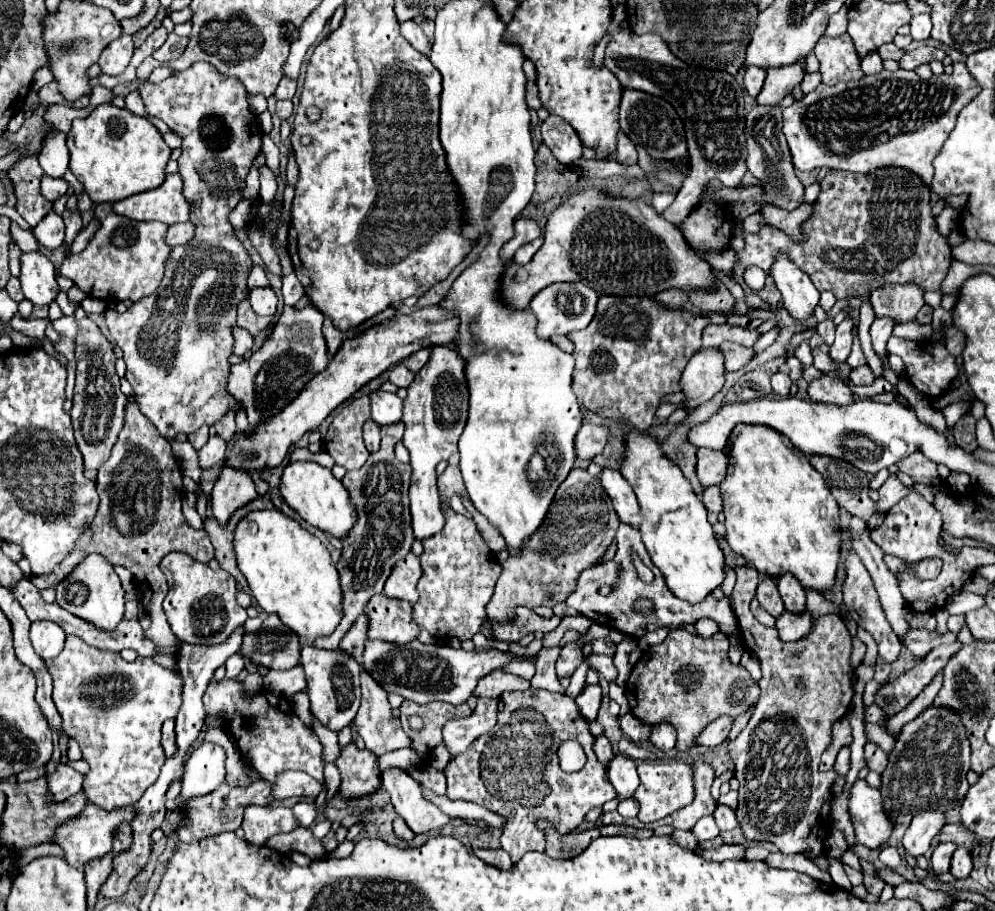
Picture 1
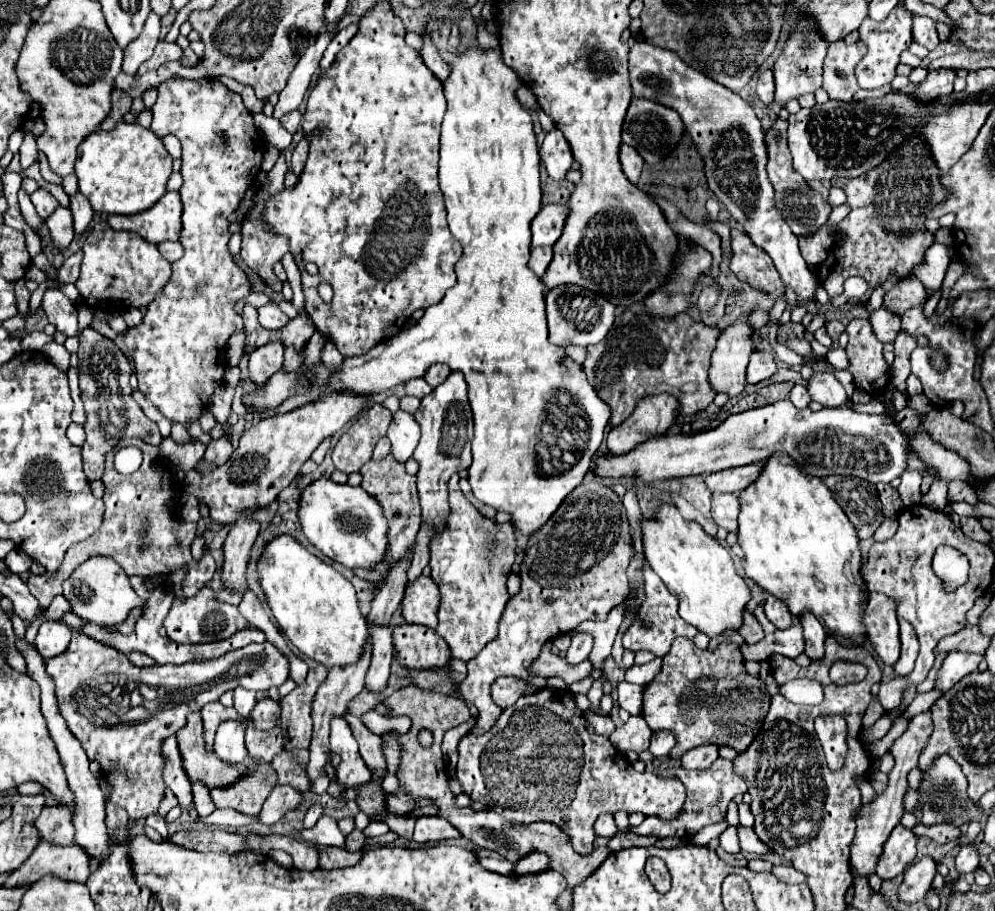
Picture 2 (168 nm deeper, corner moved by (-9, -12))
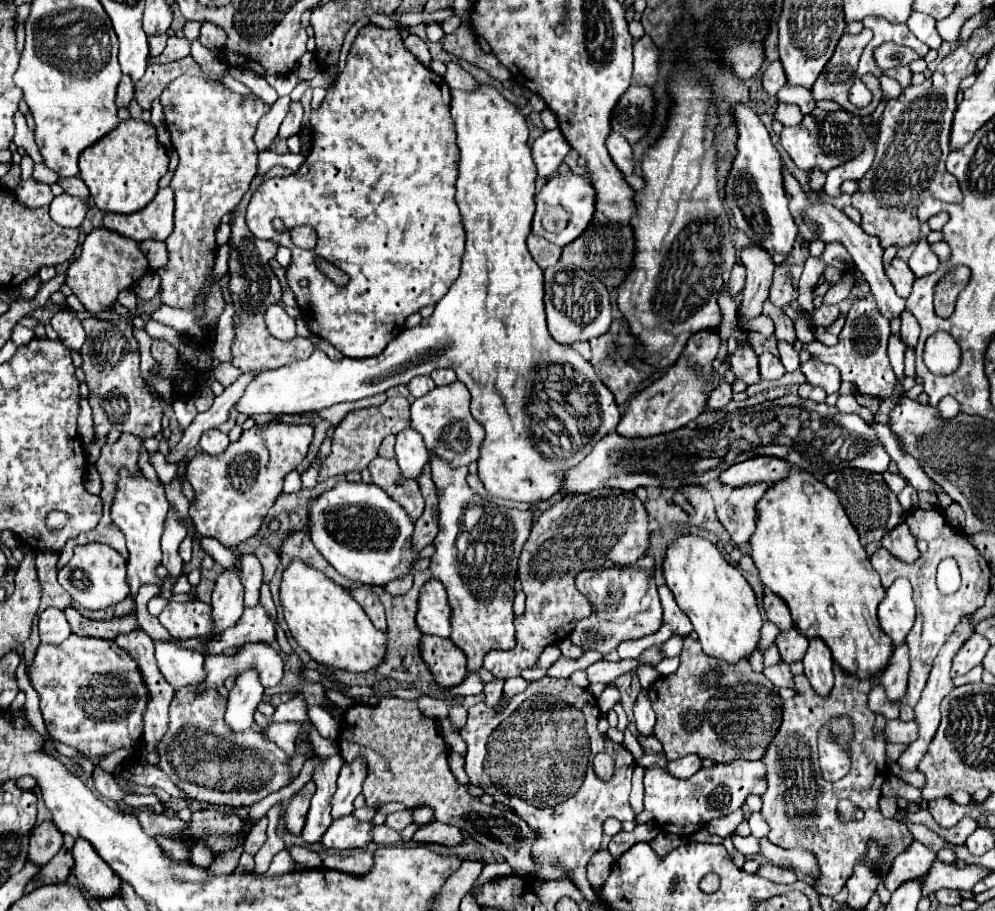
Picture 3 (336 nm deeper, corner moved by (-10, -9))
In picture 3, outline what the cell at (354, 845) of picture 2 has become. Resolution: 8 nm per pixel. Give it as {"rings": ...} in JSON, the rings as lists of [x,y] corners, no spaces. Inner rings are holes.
{"rings":[[[374,826],[372,828],[372,836],[374,836],[374,842],[380,844],[380,846],[394,846],[394,844],[402,844],[402,834],[388,828],[388,826]]]}

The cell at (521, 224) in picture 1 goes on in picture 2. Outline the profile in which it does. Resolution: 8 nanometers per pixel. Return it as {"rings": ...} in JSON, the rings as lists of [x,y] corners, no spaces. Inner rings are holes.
{"rings":[[[545,205],[535,219],[531,221],[531,245],[533,247],[545,247],[545,245],[555,245],[555,241],[563,233],[563,225],[567,219],[569,209],[561,205]]]}

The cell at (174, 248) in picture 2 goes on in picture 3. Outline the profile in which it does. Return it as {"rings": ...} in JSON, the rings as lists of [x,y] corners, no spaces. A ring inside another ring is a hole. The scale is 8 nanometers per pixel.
{"rings":[[[146,240],[140,246],[142,246],[142,252],[146,254],[146,260],[150,262],[150,270],[158,270],[168,262],[168,254],[166,254],[166,244],[164,242]]]}

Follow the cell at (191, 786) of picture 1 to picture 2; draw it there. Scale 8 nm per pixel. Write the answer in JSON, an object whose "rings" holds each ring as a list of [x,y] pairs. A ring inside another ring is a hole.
{"rings":[[[225,721],[219,725],[215,735],[215,757],[229,765],[239,765],[245,761],[247,749],[243,743],[243,727],[237,721]]]}

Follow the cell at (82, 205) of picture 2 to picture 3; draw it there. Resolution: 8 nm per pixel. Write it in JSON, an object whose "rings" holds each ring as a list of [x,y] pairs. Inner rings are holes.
{"rings":[[[72,176],[72,178],[60,178],[58,184],[64,188],[66,194],[72,194],[72,196],[80,196],[80,198],[88,198],[88,188],[86,184],[82,182],[80,176]]]}

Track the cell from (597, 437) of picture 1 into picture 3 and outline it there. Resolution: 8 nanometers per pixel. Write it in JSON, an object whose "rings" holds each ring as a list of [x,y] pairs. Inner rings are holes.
{"rings":[[[710,328],[694,334],[688,340],[688,346],[682,352],[678,364],[668,368],[656,382],[646,386],[628,402],[618,424],[618,434],[624,434],[626,438],[648,438],[648,436],[672,432],[696,420],[706,410],[706,396],[710,396],[710,390],[714,390],[714,386],[718,386],[720,382],[718,372],[712,366],[714,360],[718,358],[720,346],[722,346],[722,338],[718,328]]]}

